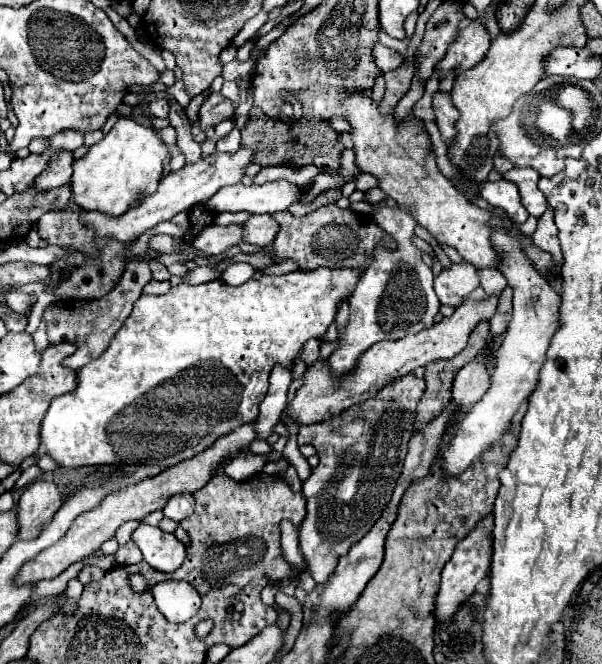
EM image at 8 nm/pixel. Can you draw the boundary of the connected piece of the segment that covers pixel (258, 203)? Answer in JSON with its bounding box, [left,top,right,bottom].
[203,180,303,214]

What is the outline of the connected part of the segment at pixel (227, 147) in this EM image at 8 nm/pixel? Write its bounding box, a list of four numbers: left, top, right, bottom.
[213,128,241,154]

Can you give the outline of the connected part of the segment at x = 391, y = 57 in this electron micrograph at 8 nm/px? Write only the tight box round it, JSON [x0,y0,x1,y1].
[373,44,403,74]

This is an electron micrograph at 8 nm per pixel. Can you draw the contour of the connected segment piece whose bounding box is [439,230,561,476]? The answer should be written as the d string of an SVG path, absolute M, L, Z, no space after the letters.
M497 230L493 236L493 248L499 252L501 266L509 286L513 288L513 320L507 326L503 344L495 352L495 368L491 372L491 384L485 396L475 402L455 424L449 440L441 448L441 470L445 476L459 476L475 460L479 460L489 448L493 448L505 430L509 428L511 418L527 400L539 382L539 370L545 364L545 354L553 334L559 328L559 306L561 294L539 276L539 272L529 264L517 240L513 240L503 230Z

